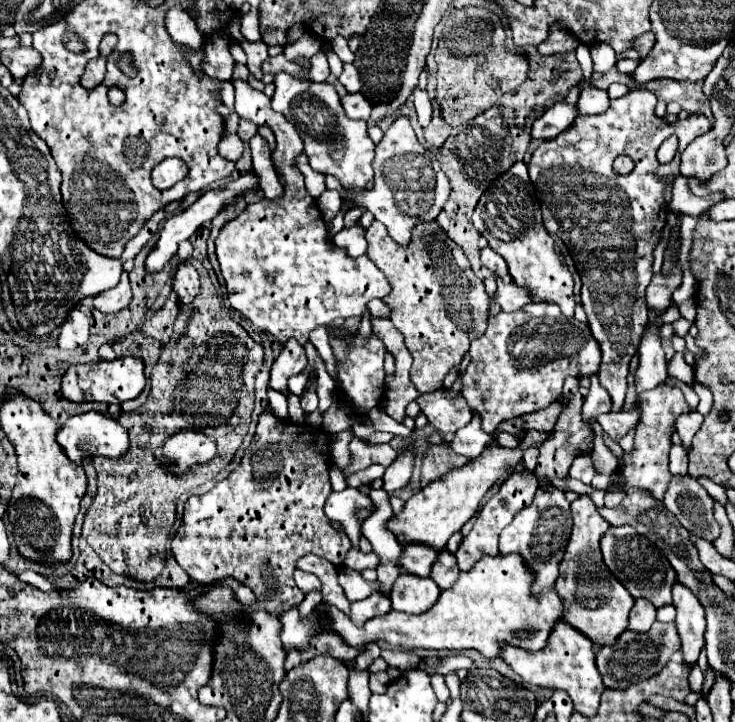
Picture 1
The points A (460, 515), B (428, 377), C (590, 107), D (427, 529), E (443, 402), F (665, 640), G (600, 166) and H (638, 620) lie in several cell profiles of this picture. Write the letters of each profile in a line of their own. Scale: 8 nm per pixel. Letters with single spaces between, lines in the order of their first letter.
A D
B
C
E
F
G
H

